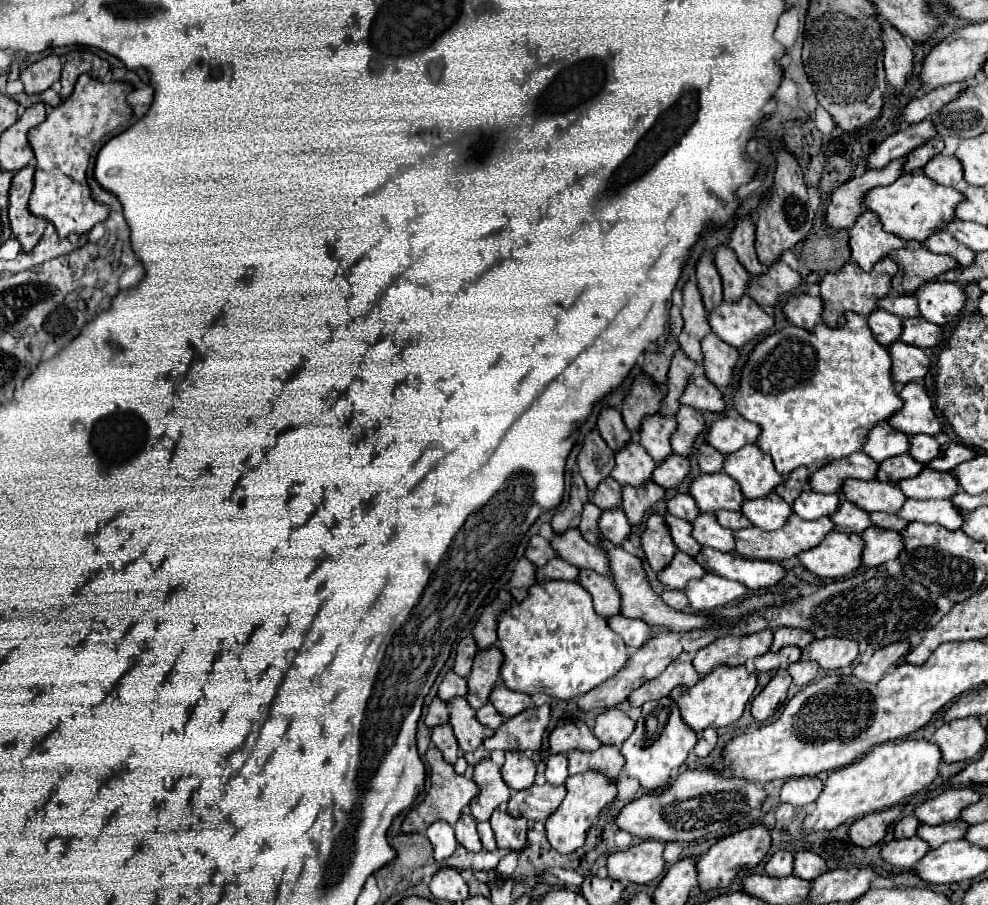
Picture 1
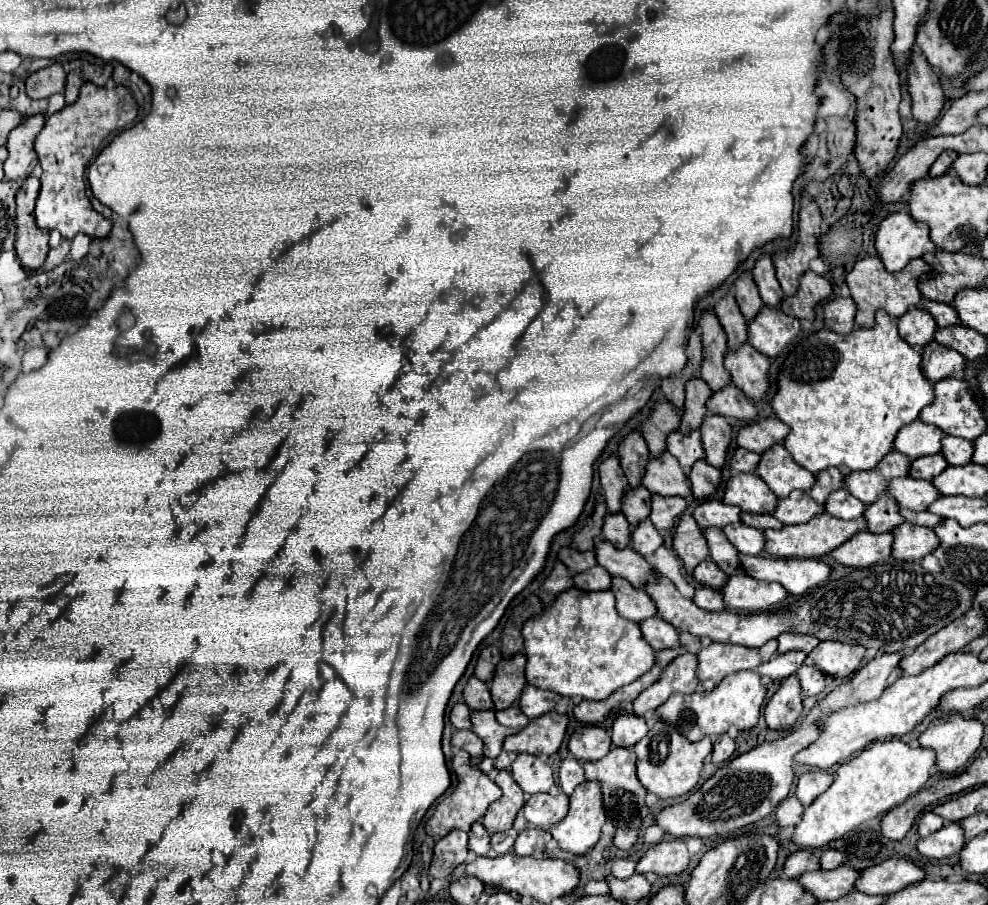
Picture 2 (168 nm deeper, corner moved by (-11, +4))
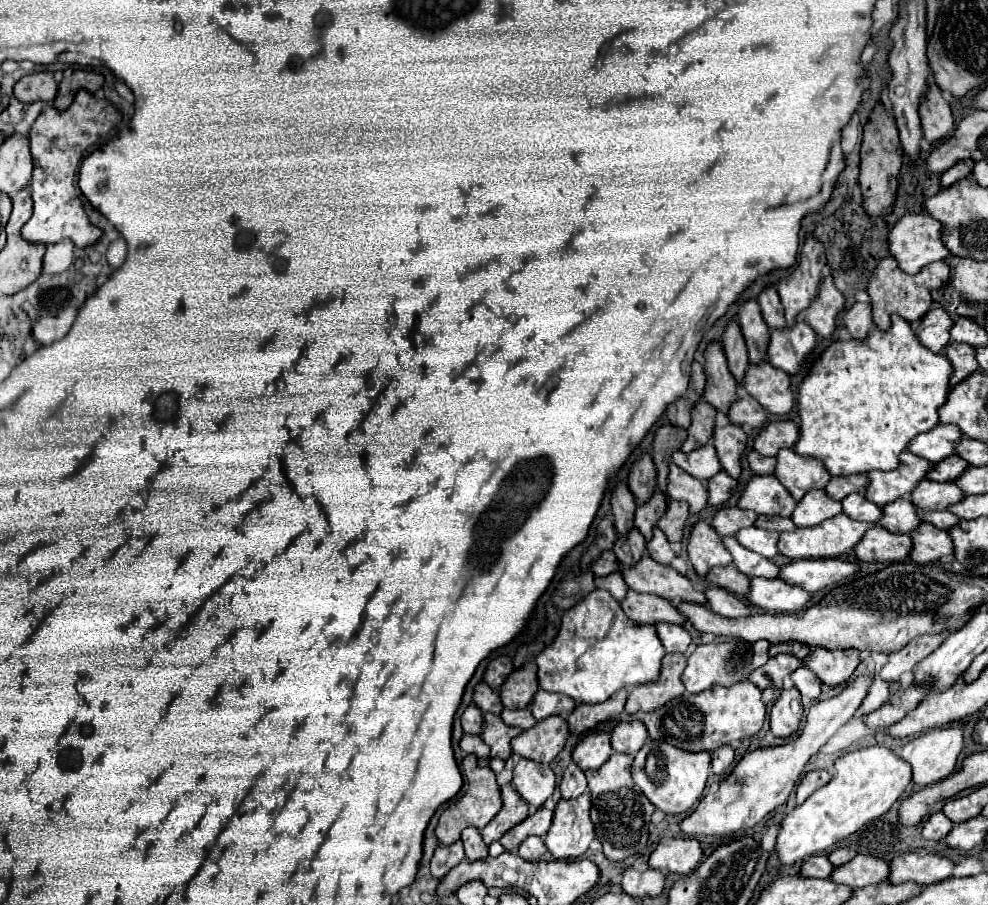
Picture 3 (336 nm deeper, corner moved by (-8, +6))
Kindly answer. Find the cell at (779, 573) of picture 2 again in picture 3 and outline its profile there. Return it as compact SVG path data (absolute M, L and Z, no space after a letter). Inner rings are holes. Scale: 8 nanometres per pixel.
M841 558L827 560L799 560L781 568L781 578L789 584L801 586L809 592L819 592L825 586L837 584L861 570L857 562L847 562Z

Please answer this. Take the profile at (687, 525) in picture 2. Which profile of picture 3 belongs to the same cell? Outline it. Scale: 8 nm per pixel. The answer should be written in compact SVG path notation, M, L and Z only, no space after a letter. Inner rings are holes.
M697 522L693 526L691 536L689 536L687 554L689 554L689 560L695 568L695 572L701 578L705 578L713 566L733 564L733 558L725 550L721 536L705 522Z

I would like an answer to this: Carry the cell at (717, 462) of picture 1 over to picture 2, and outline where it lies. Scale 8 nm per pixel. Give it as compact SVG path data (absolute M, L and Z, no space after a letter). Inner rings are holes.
M736 448L730 460L730 468L734 472L754 472L758 460L760 460L760 454L748 452L746 448Z

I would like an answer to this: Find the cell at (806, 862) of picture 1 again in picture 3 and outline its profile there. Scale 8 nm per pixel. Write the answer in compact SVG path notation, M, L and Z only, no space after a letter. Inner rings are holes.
M839 848L839 850L833 850L833 852L829 854L829 860L833 862L833 866L843 866L843 864L847 864L853 856L855 856L855 852L853 852L853 850Z

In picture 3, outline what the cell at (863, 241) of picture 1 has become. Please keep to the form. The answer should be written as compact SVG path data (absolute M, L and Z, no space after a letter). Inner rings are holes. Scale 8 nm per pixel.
M929 214L903 216L889 234L889 250L891 250L893 258L897 258L897 262L901 264L901 270L905 270L907 274L917 274L927 264L937 262L937 260L945 260L951 254L941 240L941 222Z

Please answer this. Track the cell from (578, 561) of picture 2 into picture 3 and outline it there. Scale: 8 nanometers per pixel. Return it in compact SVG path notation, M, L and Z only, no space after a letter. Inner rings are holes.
M603 552L601 558L591 564L591 570L595 576L607 576L613 572L613 568L617 570L617 562L611 560L611 552Z

